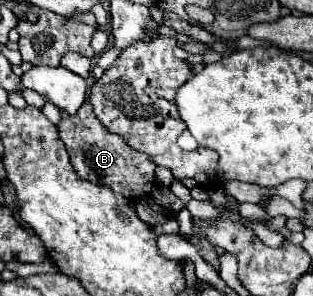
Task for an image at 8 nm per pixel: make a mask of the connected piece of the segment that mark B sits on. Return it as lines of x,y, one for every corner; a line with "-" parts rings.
88,101
82,105
82,109
76,115
62,113
58,133
68,149
70,163
80,177
84,177
96,185
106,185
112,191
116,191
128,199
150,196
154,183
156,183
156,175
154,175
156,165
144,153
130,149
122,137
110,133
96,119
92,105

